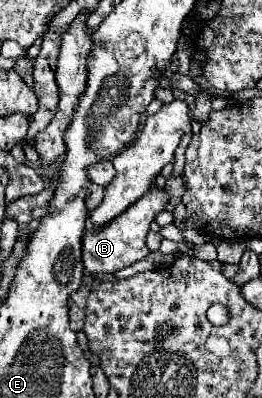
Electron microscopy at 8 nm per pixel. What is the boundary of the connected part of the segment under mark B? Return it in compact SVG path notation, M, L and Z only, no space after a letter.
M152 190L144 194L138 202L134 202L128 210L124 210L120 216L116 216L112 222L106 222L100 228L86 228L82 238L82 262L84 262L84 274L114 274L142 258L150 252L146 246L146 234L150 230L150 222L158 212L164 210L168 202L168 196L164 190Z

